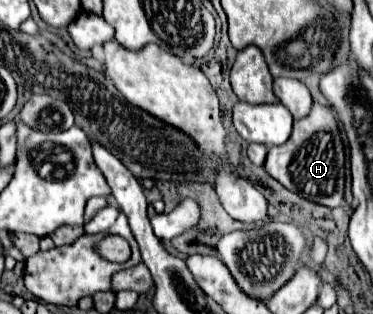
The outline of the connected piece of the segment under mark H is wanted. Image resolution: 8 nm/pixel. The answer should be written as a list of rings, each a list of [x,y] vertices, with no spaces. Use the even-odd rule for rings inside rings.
[[[314,104],[306,118],[294,120],[292,136],[286,144],[268,150],[264,164],[266,172],[274,176],[284,188],[302,194],[316,204],[338,208],[344,204],[344,146],[338,130],[338,120],[328,106]]]

